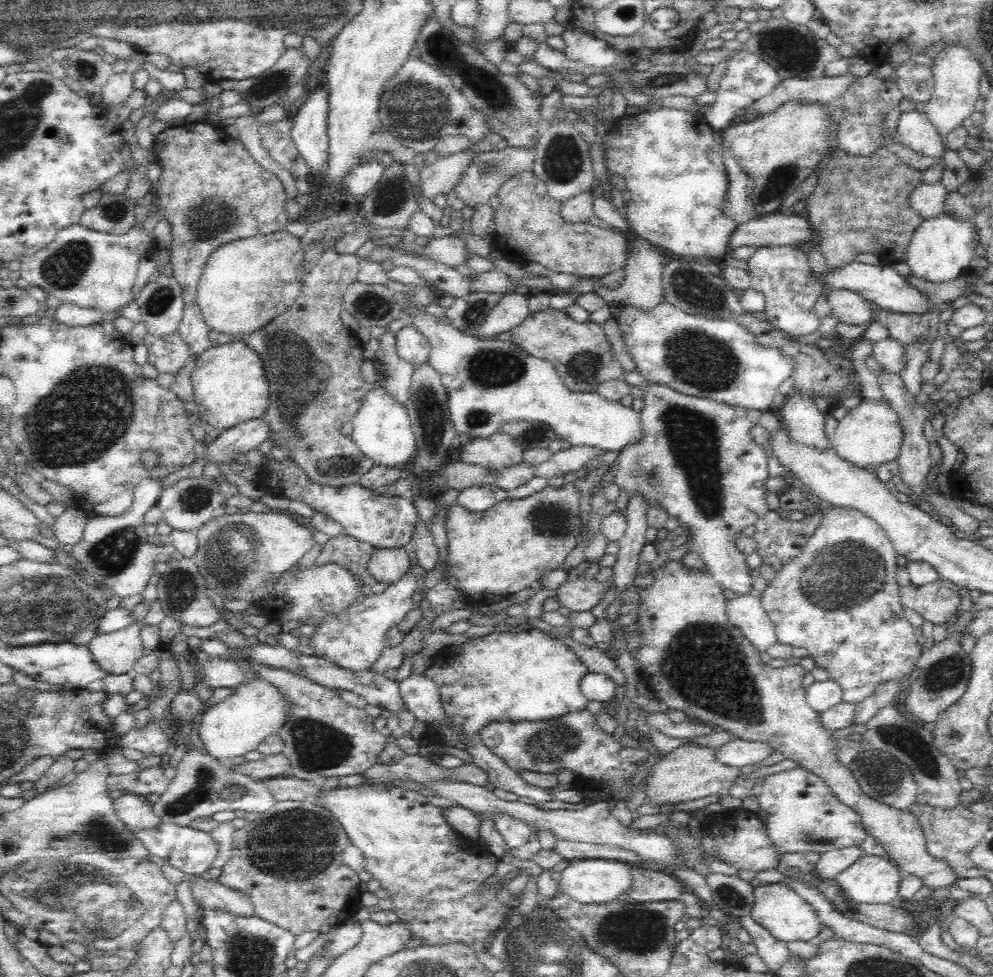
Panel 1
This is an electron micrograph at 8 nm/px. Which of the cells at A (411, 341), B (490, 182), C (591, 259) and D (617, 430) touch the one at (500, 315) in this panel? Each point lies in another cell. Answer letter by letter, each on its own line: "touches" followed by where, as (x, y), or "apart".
A: apart
B: apart
C: apart
D: touches (483, 338)

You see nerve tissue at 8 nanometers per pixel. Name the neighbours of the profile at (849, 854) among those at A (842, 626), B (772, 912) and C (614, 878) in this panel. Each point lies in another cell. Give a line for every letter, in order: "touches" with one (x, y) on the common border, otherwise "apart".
A: apart
B: apart
C: apart

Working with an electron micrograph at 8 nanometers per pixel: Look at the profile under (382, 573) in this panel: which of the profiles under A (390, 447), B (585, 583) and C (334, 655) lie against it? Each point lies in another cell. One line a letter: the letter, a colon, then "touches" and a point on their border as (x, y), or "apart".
A: apart
B: apart
C: touches (400, 576)

